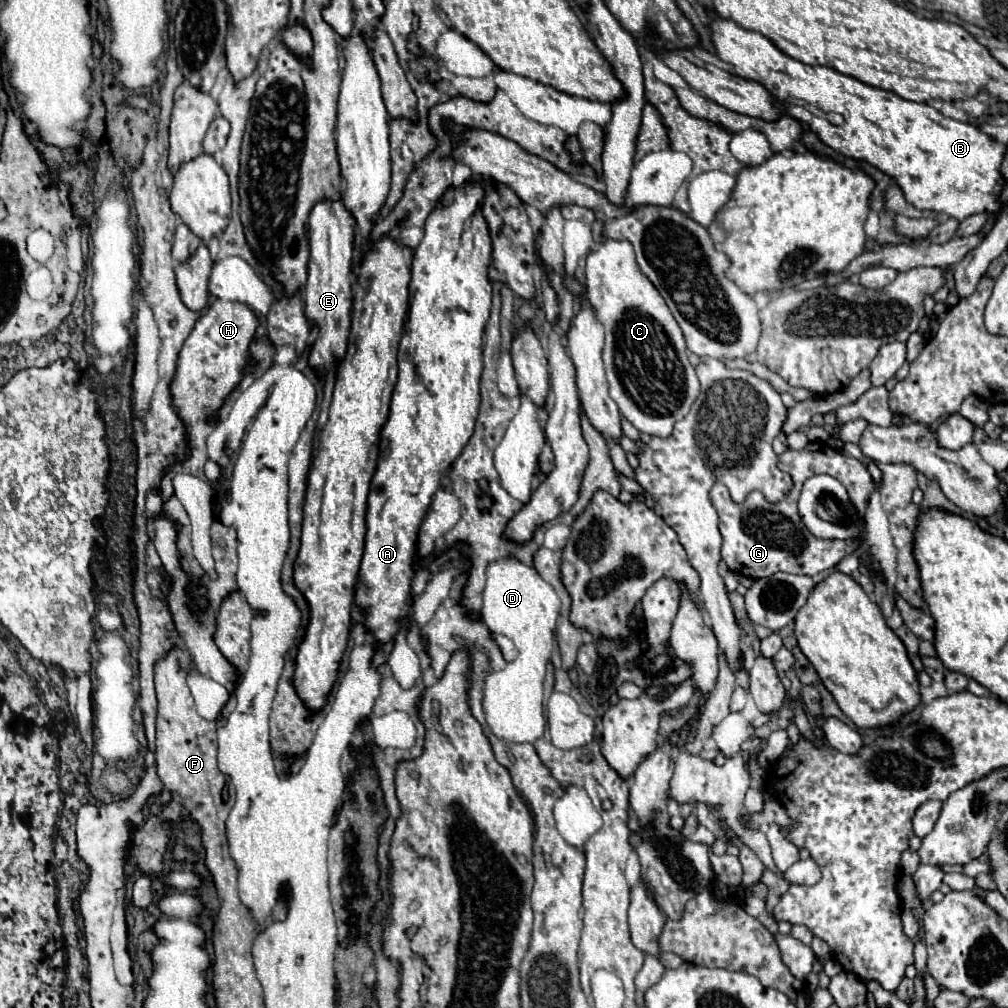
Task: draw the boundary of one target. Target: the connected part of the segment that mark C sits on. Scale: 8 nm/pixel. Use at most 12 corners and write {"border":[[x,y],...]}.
{"border":[[629,240],[589,252],[609,396],[669,436],[701,388]]}

